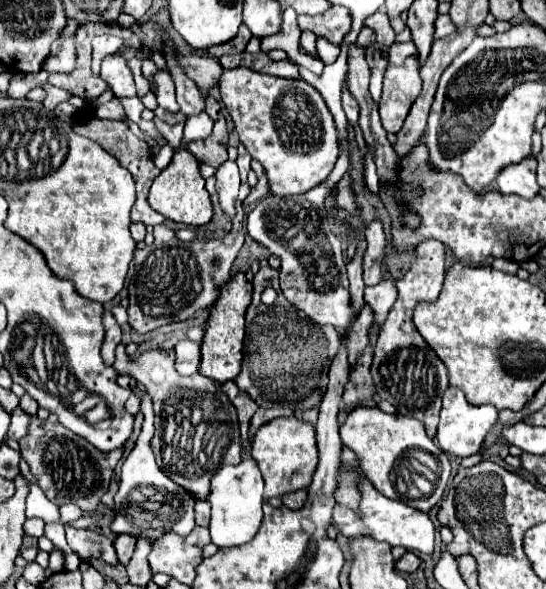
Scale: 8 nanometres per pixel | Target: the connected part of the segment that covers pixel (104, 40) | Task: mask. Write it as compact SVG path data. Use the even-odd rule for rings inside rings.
M101 35L101 37L95 37L93 39L93 75L99 75L99 67L101 67L101 61L111 55L111 53L117 53L123 45L123 39L119 37L111 37L111 35Z

